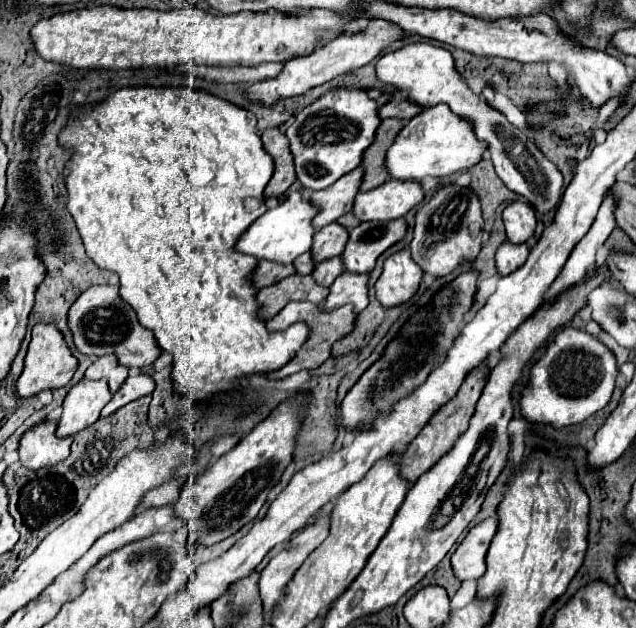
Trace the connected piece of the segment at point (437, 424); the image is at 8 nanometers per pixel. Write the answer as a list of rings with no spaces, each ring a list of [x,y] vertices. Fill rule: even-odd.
[[[480,362],[480,366],[476,366],[462,382],[462,386],[458,388],[456,396],[450,400],[450,404],[444,404],[440,406],[440,410],[432,416],[432,422],[428,422],[420,434],[416,436],[416,440],[412,440],[412,444],[408,446],[408,452],[404,452],[404,458],[402,458],[402,464],[400,464],[400,472],[404,478],[408,478],[410,482],[416,482],[416,478],[426,472],[428,468],[432,468],[432,464],[436,464],[436,460],[440,460],[454,444],[454,440],[464,432],[464,428],[468,428],[468,420],[472,418],[474,414],[474,408],[476,408],[476,400],[480,398],[482,394],[482,388],[486,384],[486,372],[488,372],[488,366],[486,362]]]

